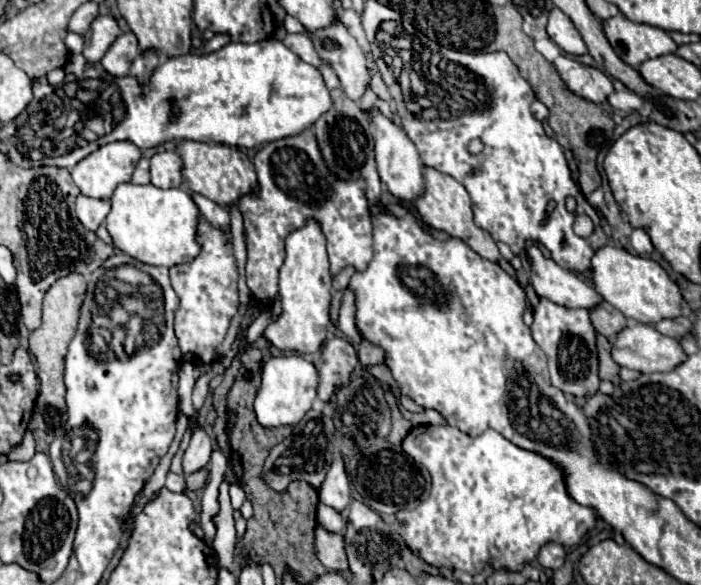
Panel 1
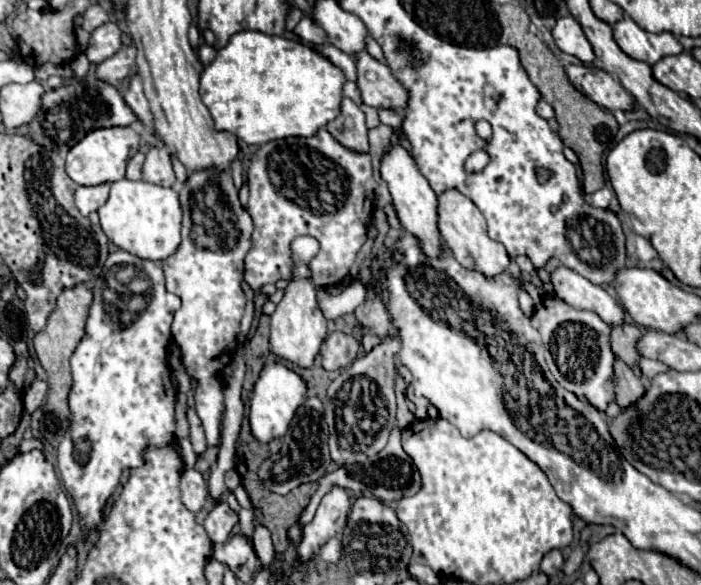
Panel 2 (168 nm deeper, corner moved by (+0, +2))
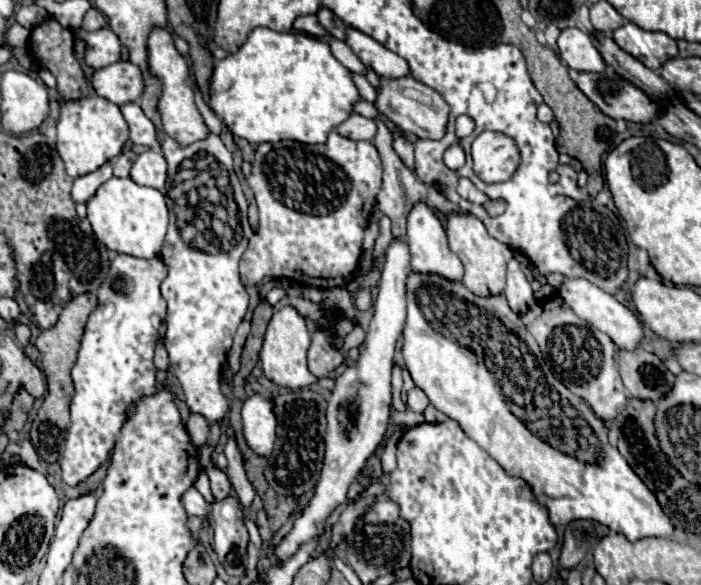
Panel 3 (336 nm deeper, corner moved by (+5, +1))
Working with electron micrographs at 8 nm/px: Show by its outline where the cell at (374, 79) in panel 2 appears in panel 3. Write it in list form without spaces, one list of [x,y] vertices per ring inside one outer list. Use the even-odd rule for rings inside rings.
[[[380,76],[380,86],[376,88],[376,92],[378,92],[378,96],[374,100],[374,106],[402,130],[406,130],[418,138],[430,138],[430,140],[438,140],[444,136],[450,108],[442,100],[442,96],[438,92],[434,92],[432,88],[424,86],[422,82],[414,80],[412,76],[402,76],[402,78],[382,78]]]

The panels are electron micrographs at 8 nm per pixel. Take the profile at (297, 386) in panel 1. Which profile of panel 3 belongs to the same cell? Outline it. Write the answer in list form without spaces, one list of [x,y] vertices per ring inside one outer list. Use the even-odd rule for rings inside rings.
[[[250,396],[242,408],[242,424],[248,446],[260,456],[270,456],[276,438],[276,416],[272,396]]]

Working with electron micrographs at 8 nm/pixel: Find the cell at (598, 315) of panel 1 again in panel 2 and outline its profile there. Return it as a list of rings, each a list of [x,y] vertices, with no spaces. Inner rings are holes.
[[[621,325],[621,327],[613,327],[611,329],[611,347],[613,353],[631,369],[637,369],[637,363],[641,359],[639,351],[637,351],[637,341],[641,339],[641,329],[637,325]]]

